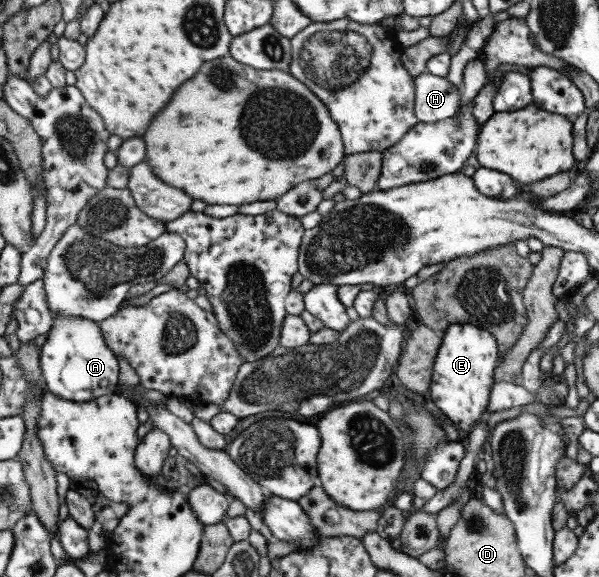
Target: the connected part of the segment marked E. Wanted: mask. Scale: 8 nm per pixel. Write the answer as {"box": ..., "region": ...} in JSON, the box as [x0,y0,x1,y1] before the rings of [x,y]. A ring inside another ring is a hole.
{"box":[426,324,498,433],"region":[[[449,324],[441,335],[441,345],[433,360],[432,384],[426,397],[458,427],[469,433],[477,420],[485,414],[489,402],[489,390],[493,382],[493,370],[498,360],[495,339],[487,330],[473,324]]]}

